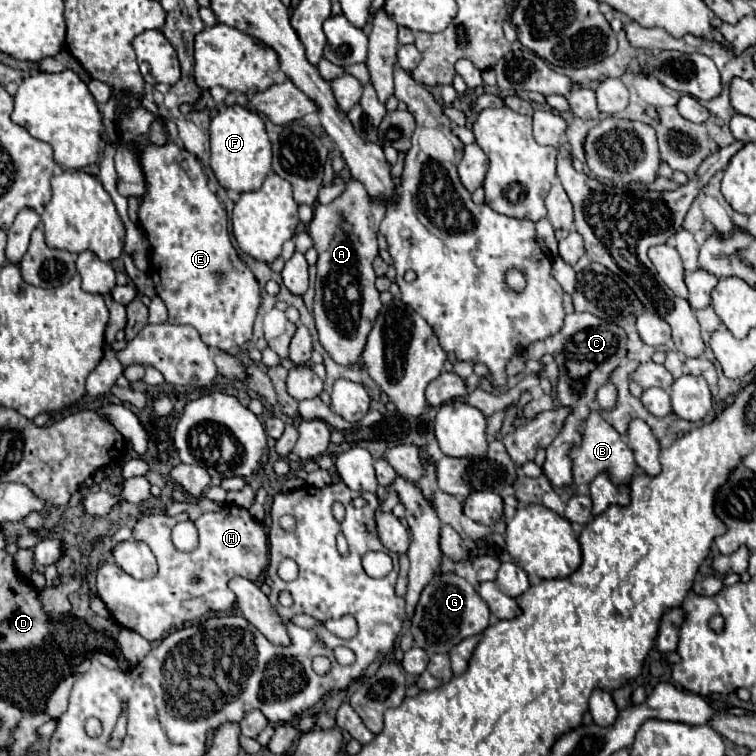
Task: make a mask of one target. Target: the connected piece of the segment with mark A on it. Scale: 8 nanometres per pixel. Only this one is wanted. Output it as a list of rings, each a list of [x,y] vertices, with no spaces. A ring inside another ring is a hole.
[[[348,180],[346,190],[328,206],[320,206],[308,226],[318,250],[318,276],[316,276],[316,296],[314,296],[314,318],[320,344],[338,364],[360,362],[362,346],[370,334],[370,326],[378,316],[382,306],[380,294],[374,288],[376,274],[372,262],[378,256],[376,234],[384,218],[386,206],[382,200],[372,200],[360,180]],[[336,210],[336,222],[334,222]]]

